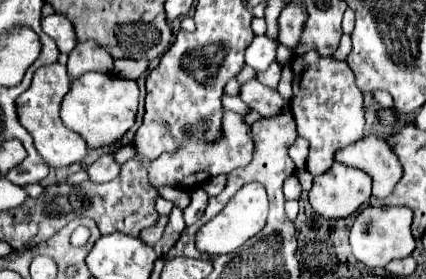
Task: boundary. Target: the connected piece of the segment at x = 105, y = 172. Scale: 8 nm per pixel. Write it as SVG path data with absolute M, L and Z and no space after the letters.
M100 155L90 167L86 167L86 173L88 173L90 181L94 181L94 183L110 181L118 175L118 171L120 171L120 165L114 163L112 155Z

